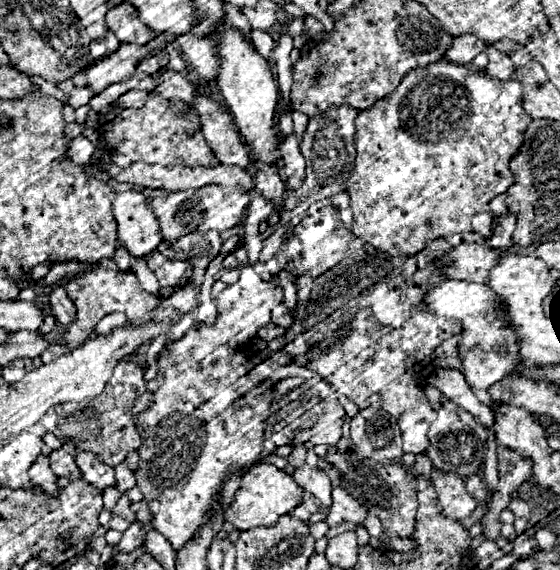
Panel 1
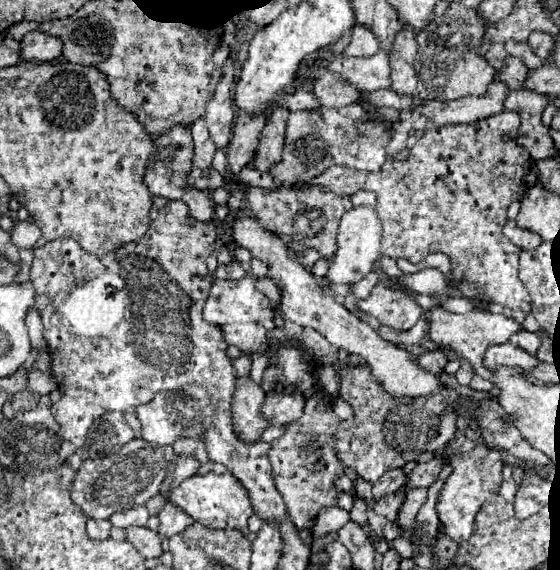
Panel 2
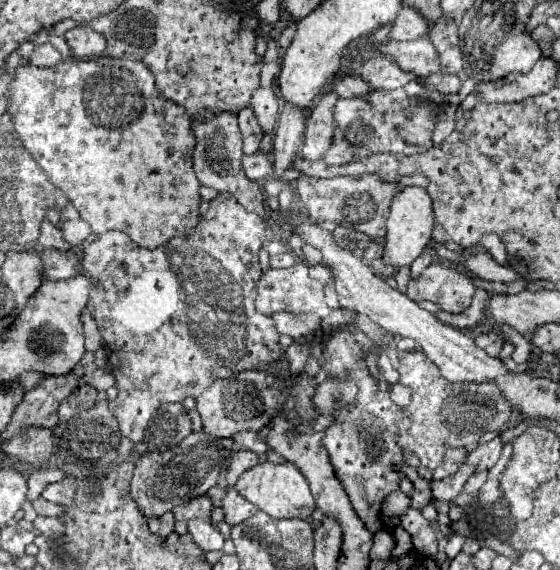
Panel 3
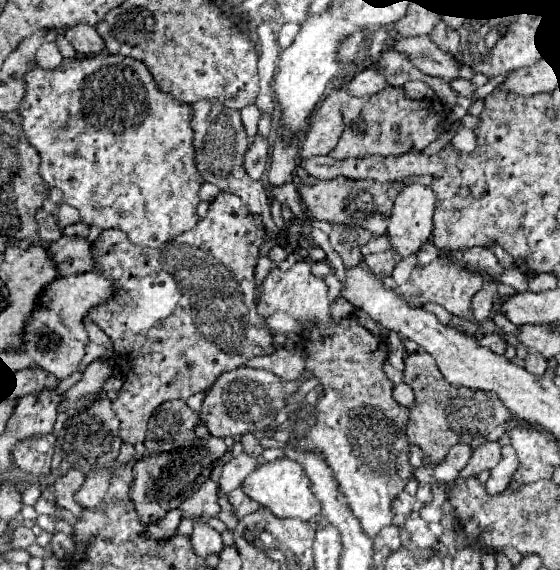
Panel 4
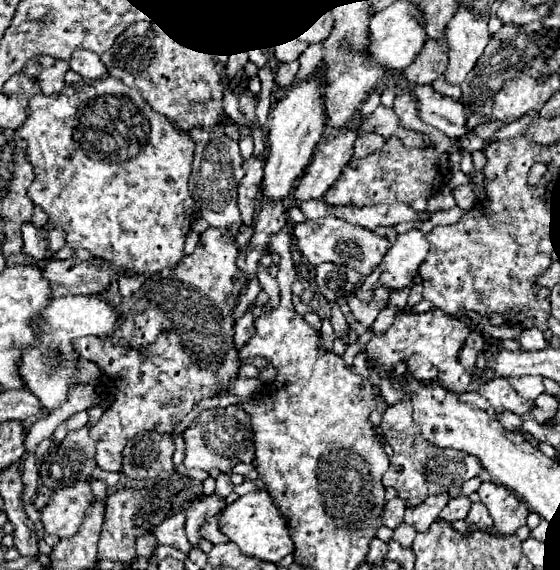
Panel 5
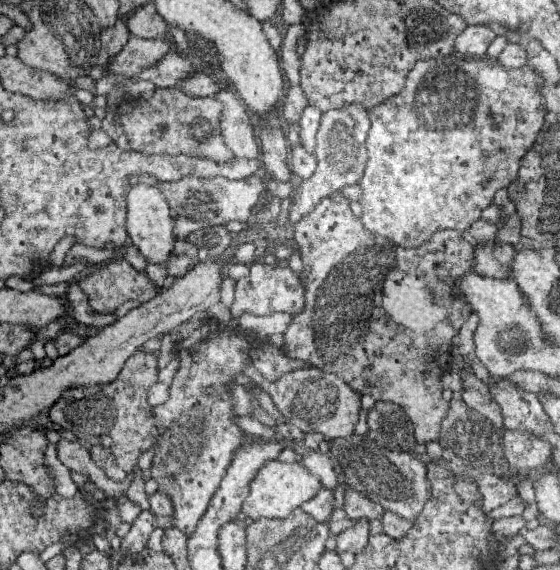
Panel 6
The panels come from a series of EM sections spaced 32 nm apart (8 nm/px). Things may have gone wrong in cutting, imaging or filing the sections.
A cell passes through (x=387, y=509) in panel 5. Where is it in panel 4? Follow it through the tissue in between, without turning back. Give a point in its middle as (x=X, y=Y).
(x=425, y=474)

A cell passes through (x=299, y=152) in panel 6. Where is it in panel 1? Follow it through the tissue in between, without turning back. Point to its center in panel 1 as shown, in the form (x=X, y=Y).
(x=292, y=164)

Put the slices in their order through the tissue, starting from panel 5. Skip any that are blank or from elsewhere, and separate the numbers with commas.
5, 1, 4, 6, 3, 2

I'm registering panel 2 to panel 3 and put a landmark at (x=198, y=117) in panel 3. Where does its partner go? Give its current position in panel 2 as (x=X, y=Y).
(x=152, y=125)

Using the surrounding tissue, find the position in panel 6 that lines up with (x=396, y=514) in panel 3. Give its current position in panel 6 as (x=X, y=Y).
(x=163, y=514)

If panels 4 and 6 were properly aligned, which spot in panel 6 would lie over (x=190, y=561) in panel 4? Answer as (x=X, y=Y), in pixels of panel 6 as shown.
(x=369, y=561)

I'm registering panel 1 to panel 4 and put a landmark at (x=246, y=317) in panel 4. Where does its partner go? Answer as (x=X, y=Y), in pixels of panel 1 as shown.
(x=303, y=326)

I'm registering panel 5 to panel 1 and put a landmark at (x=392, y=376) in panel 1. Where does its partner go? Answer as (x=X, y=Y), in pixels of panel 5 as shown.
(x=134, y=397)

